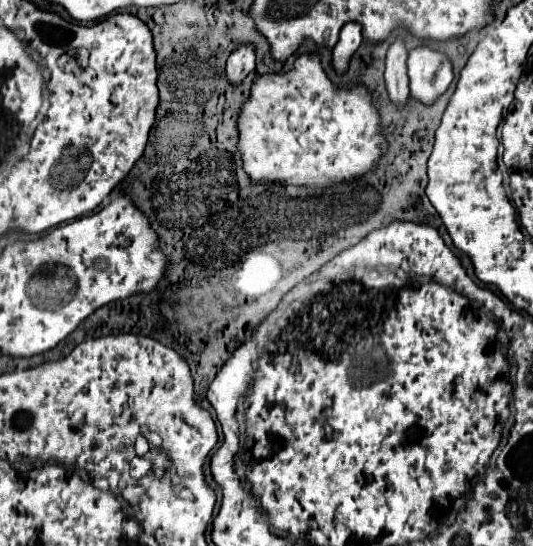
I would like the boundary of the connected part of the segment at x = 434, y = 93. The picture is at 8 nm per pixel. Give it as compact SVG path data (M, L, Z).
M417 46L409 52L409 86L411 96L423 104L437 100L453 80L453 64L447 54L429 46Z

